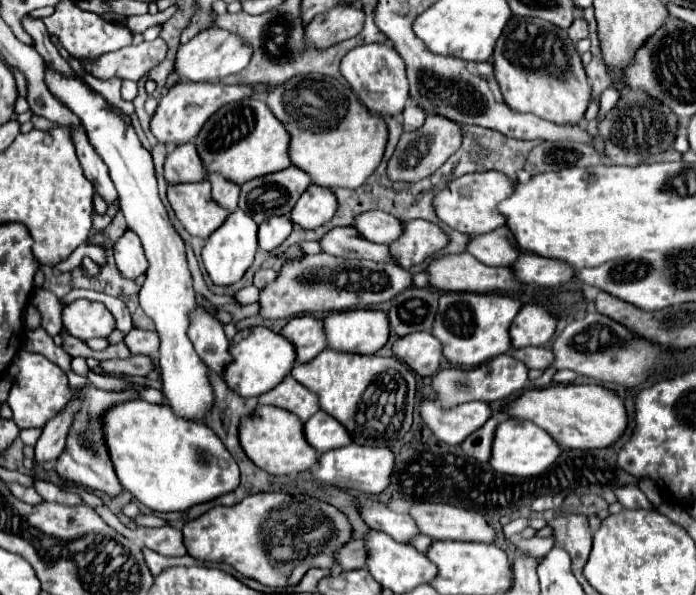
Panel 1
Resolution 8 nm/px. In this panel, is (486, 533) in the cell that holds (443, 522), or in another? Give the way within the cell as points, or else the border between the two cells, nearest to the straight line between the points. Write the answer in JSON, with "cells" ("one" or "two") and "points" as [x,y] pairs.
{"cells":"one","points":[[458,521]]}

